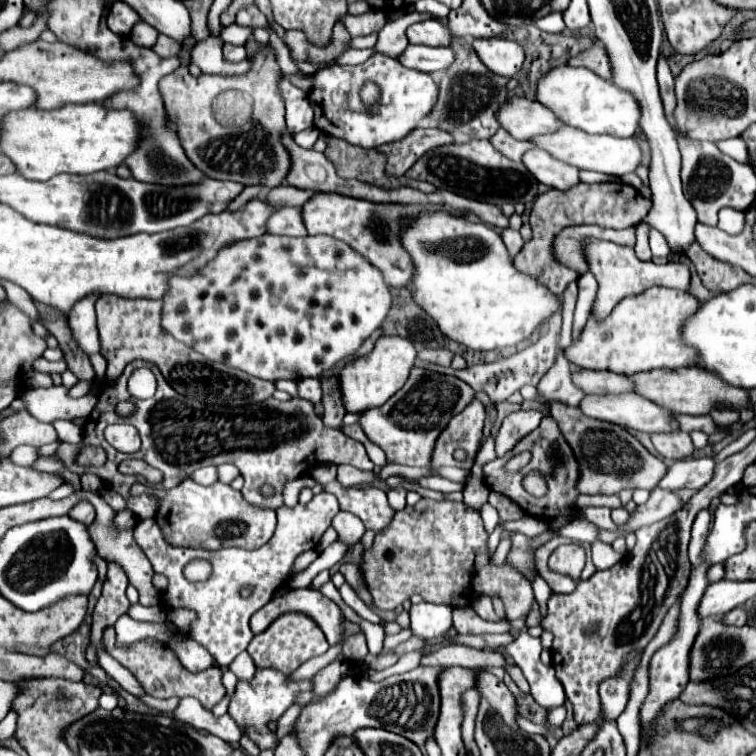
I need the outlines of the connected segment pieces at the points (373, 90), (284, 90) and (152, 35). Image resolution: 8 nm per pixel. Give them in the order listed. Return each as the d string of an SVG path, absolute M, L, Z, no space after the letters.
M366 82L366 86L362 86L362 102L368 106L374 106L374 102L378 102L378 88L374 82Z
M280 78L278 86L286 102L286 126L290 128L290 132L298 134L300 130L314 126L314 110L310 106L308 92L294 86L288 78Z
M138 26L136 32L138 32L138 44L140 46L146 46L146 48L154 46L154 42L158 38L158 32L152 26Z

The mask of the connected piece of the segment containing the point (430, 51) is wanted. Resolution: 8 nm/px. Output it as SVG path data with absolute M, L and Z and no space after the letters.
M408 46L406 52L398 58L404 66L420 72L440 72L452 66L454 50L452 48L428 48L428 46Z

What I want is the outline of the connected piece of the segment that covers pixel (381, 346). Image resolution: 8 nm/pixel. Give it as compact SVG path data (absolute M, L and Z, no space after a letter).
M382 336L374 350L366 356L360 356L348 362L340 370L340 386L344 394L344 406L348 412L364 412L374 406L382 406L392 394L396 394L410 376L410 370L416 362L416 348L410 340L402 336Z

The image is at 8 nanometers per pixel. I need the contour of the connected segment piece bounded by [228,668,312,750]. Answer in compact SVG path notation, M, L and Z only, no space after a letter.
M256 668L254 678L250 680L238 680L232 700L230 700L230 708L228 714L230 718L244 730L244 734L256 742L256 746L260 750L276 750L278 746L278 738L276 732L270 730L270 722L278 722L280 716L292 706L296 704L298 694L302 692L312 692L312 680L290 680L288 674L282 674L280 670L274 668Z

